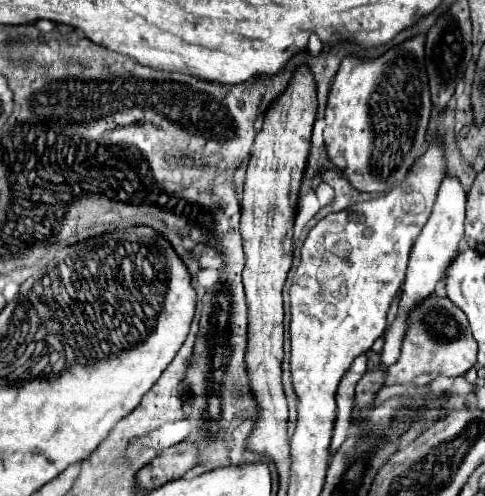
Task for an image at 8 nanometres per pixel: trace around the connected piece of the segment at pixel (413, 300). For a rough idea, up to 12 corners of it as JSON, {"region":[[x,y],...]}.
{"region":[[440,185],[416,239],[382,363],[400,355],[408,311],[434,293],[464,237],[466,191]]}

